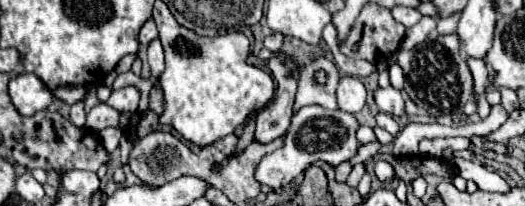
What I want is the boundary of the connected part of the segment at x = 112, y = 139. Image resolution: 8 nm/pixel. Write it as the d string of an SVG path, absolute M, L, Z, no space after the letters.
M106 128L106 130L100 132L100 140L104 142L104 146L106 146L108 152L112 152L112 150L118 148L120 136L122 136L122 130L120 128Z

